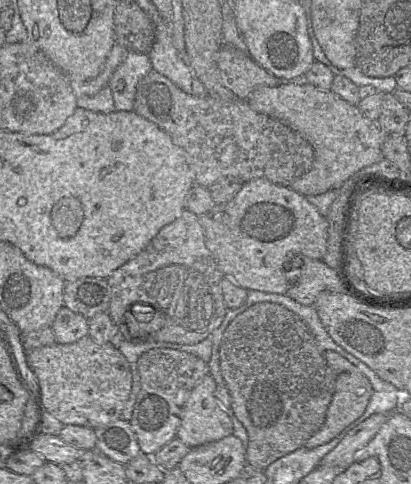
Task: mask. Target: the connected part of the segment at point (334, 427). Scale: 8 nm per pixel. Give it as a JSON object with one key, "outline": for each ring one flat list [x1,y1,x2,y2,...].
{"outline":[[326,350,324,357,336,375,335,389,324,424,304,444,304,447,309,449,328,443,357,420,365,411,373,393,372,385,367,377,346,358,332,350]]}

